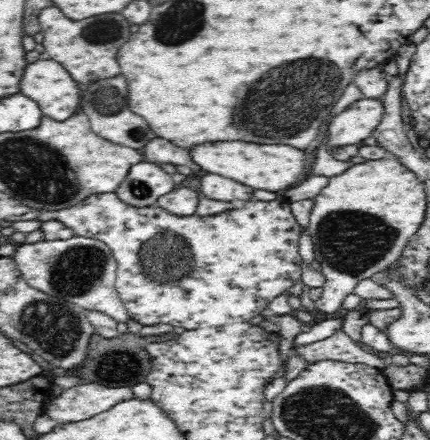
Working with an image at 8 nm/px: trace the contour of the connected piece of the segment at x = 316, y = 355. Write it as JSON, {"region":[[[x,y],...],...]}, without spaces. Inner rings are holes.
{"region":[[[343,330],[336,331],[331,337],[309,343],[297,345],[293,355],[303,358],[305,365],[318,361],[344,361],[352,364],[365,364],[382,370],[383,360],[367,351],[367,348],[355,343]]]}

